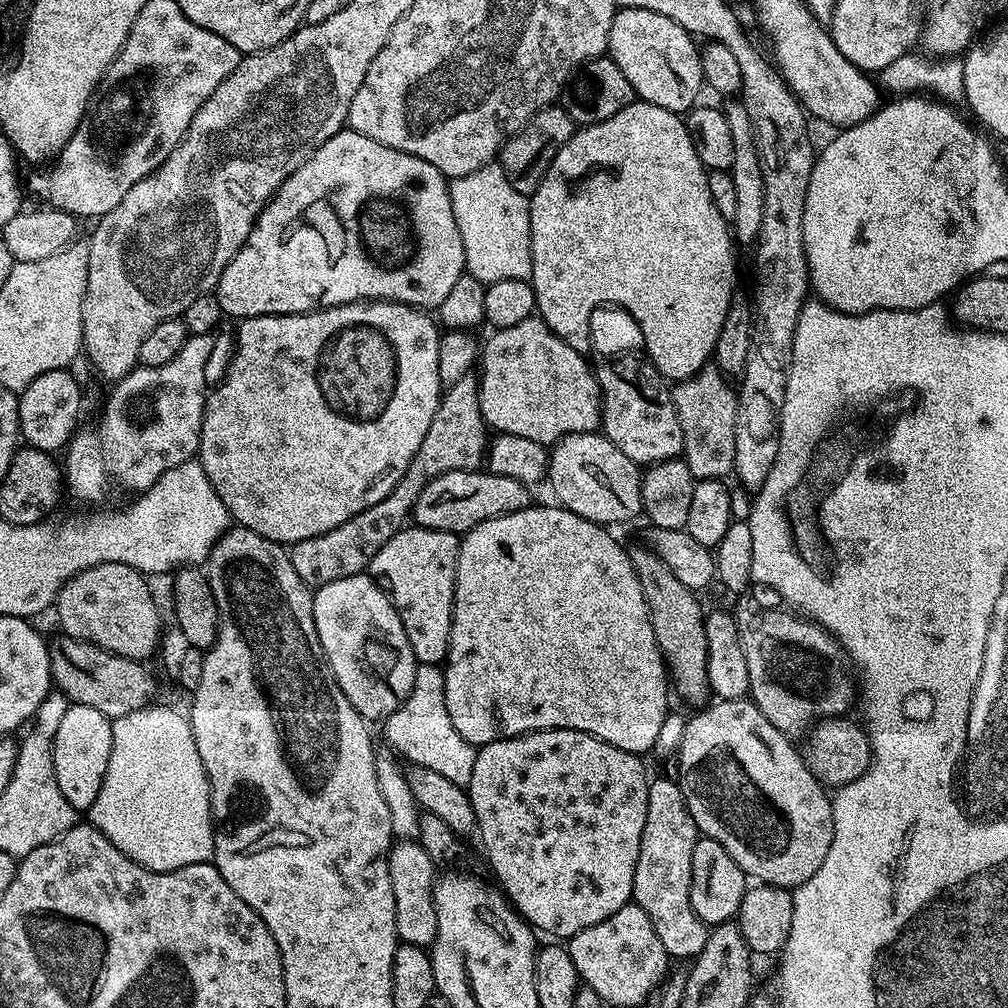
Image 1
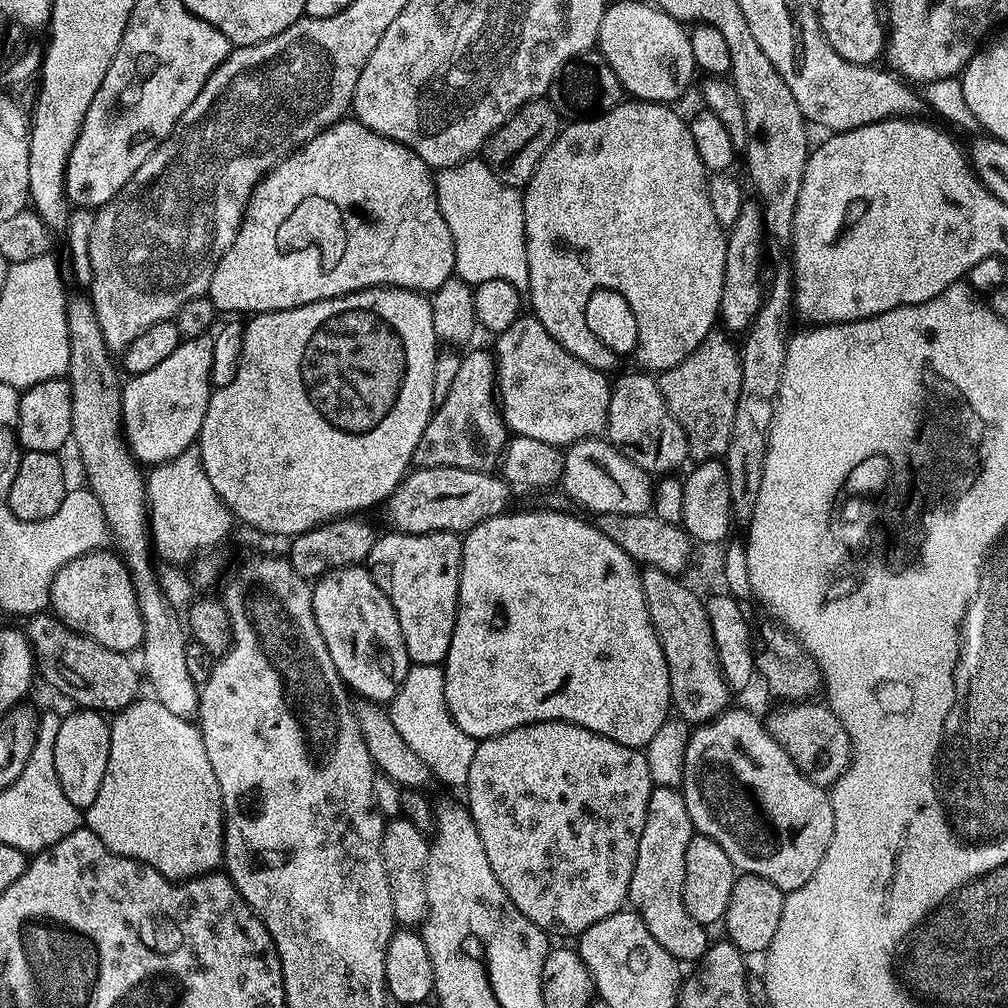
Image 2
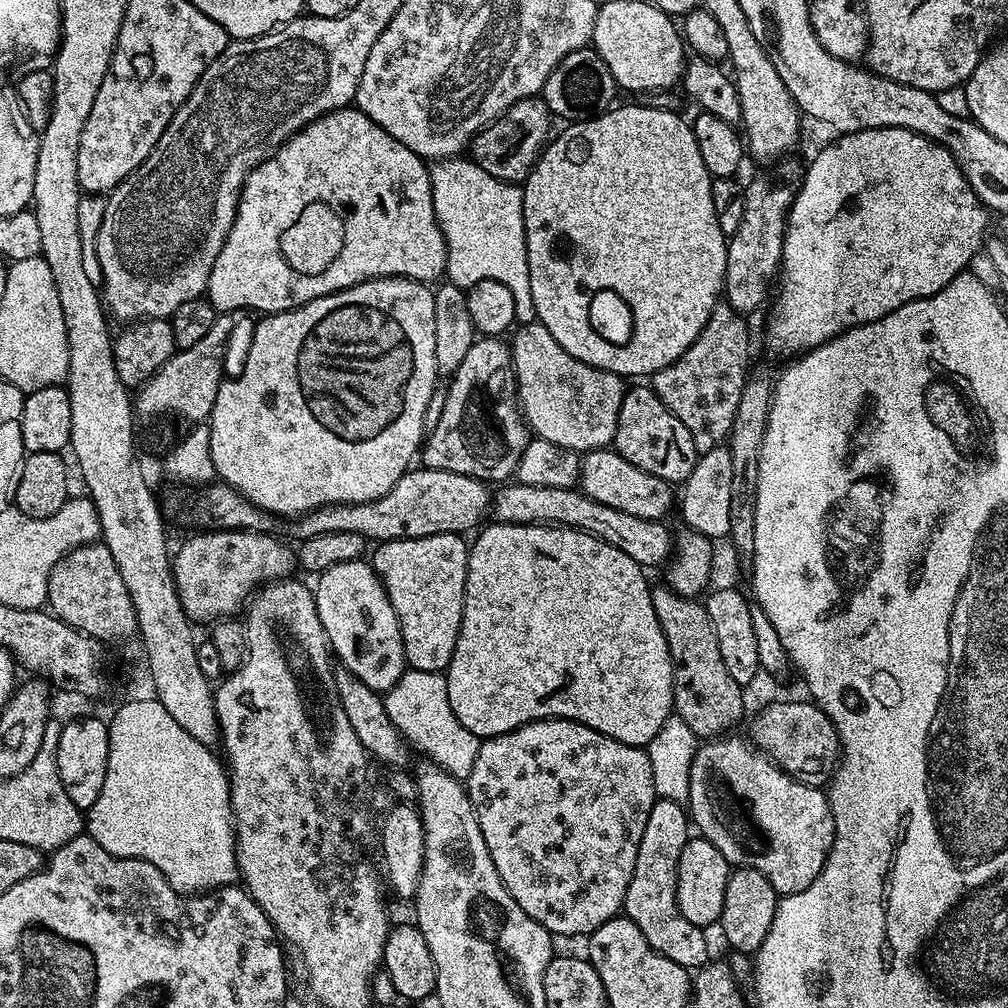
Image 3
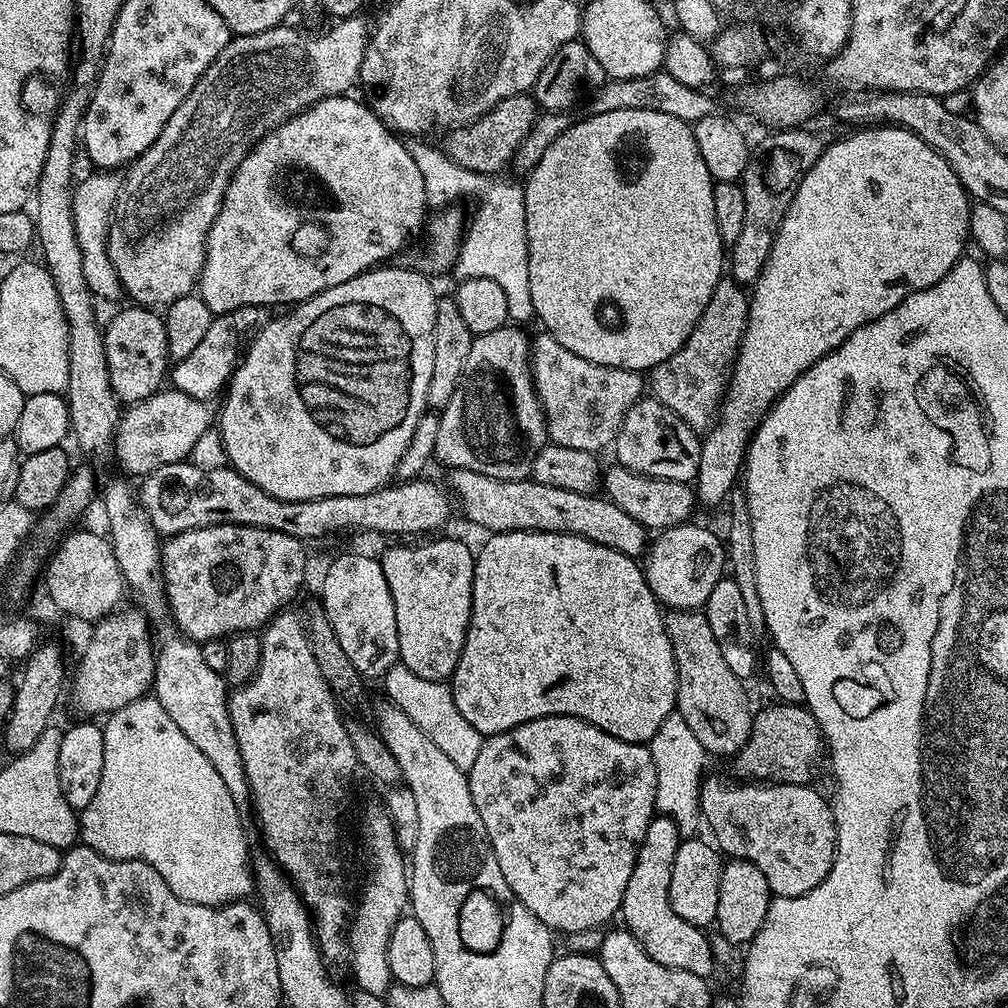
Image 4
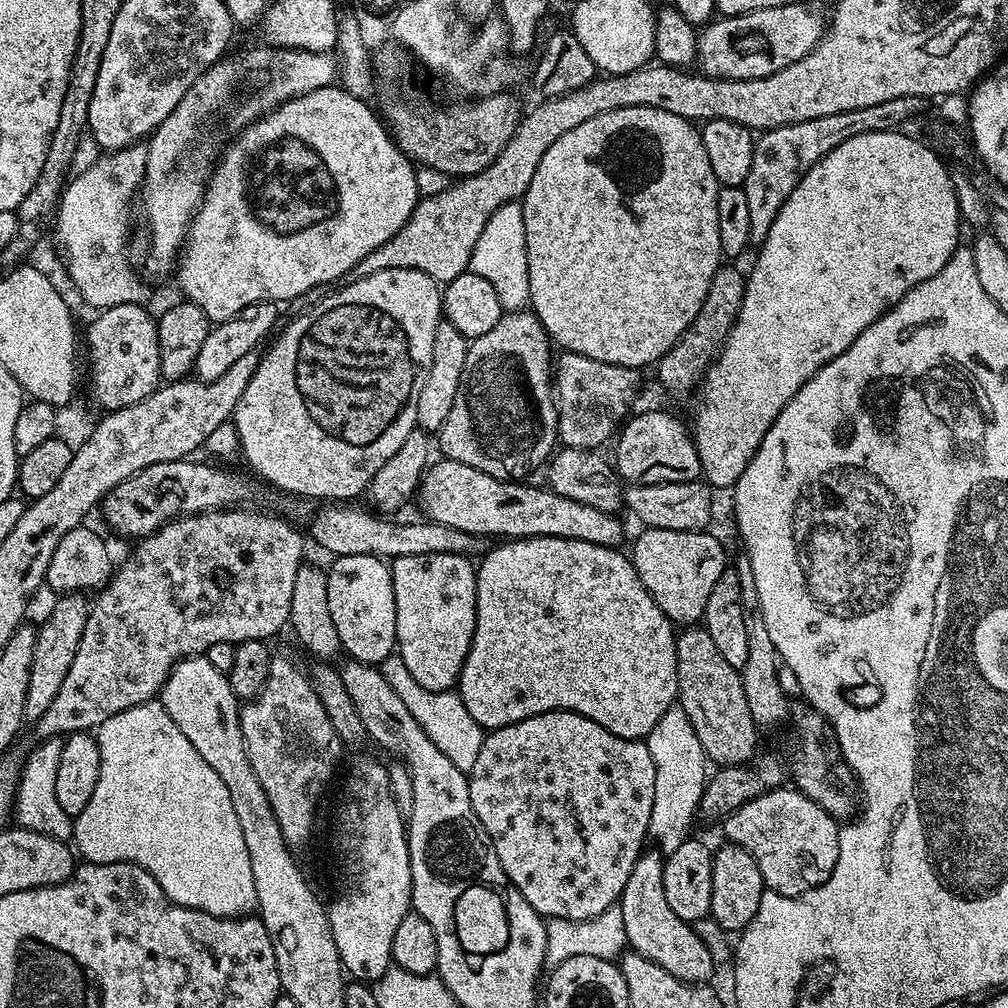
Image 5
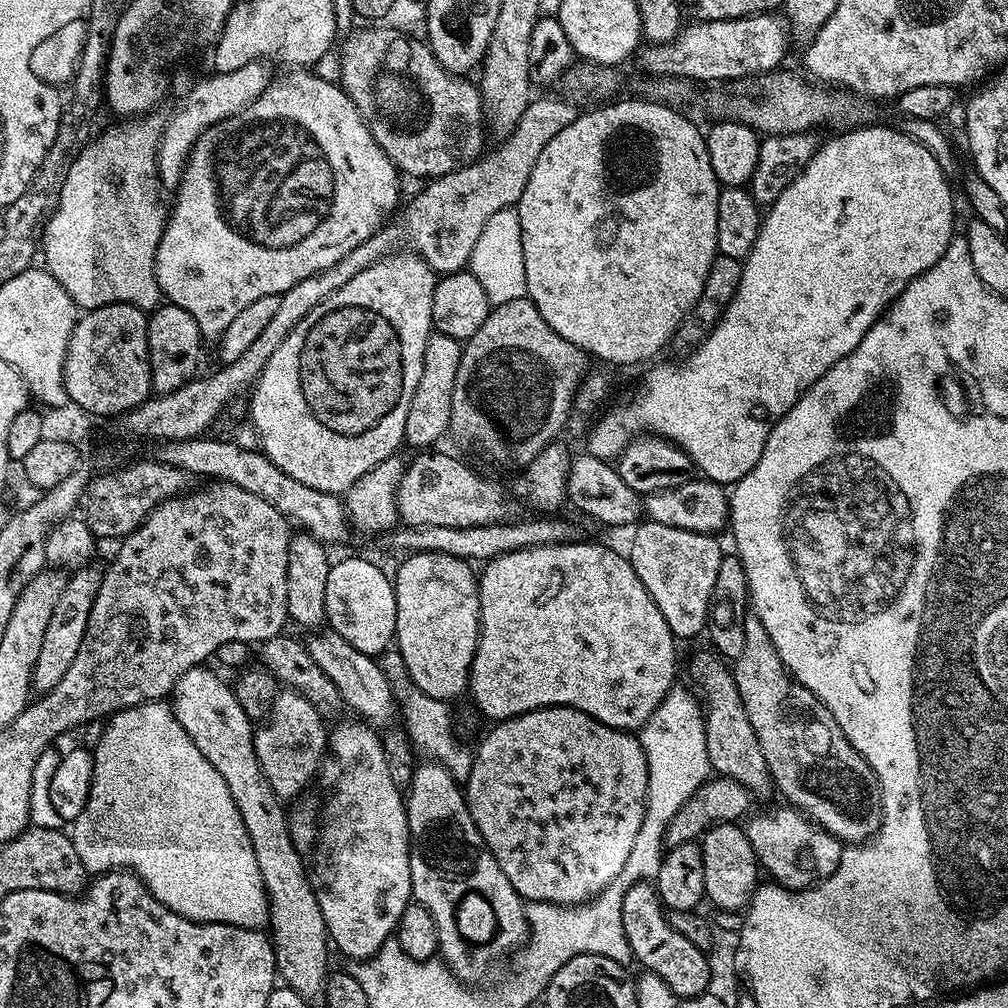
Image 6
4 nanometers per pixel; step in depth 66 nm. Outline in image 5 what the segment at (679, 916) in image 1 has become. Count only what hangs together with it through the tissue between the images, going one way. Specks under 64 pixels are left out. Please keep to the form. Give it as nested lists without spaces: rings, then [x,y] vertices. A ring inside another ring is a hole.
[[[645,850],[634,862],[630,878],[622,890],[618,906],[622,910],[622,926],[626,930],[627,947],[642,958],[662,966],[666,974],[674,974],[687,984],[702,984],[711,981],[714,965],[706,943],[695,933],[689,921],[678,918],[666,903],[666,890],[662,890],[664,856],[659,851]]]

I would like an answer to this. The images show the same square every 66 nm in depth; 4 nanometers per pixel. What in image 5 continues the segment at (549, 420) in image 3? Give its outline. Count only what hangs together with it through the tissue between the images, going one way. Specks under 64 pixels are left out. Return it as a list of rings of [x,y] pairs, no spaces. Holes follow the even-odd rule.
[[[561,351],[554,360],[556,434],[559,443],[565,448],[593,450],[599,449],[599,444],[606,443],[608,439],[609,443],[633,411],[632,403],[640,392],[640,376],[642,372],[639,368],[598,362],[589,356]]]

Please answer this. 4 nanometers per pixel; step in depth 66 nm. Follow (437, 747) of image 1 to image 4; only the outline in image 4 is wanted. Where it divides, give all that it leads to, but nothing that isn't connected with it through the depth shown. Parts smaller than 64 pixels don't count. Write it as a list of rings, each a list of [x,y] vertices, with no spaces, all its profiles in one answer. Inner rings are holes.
[[[399,662],[383,676],[382,684],[383,695],[400,707],[423,730],[426,738],[430,738],[430,742],[434,742],[434,746],[438,746],[438,750],[442,750],[442,754],[446,754],[446,758],[454,762],[454,766],[468,773],[478,759],[478,750],[482,750],[485,737],[474,730],[474,726],[470,726],[470,722],[462,718],[462,714],[458,714],[451,687],[442,680],[418,678],[414,670]]]

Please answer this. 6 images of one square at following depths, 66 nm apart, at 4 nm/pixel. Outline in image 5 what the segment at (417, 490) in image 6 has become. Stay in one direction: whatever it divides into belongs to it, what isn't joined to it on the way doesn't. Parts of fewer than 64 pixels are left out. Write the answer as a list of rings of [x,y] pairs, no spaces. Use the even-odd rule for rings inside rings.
[[[443,458],[429,463],[424,470],[424,477],[420,479],[420,486],[418,489],[418,501],[420,500],[420,508],[425,517],[439,524],[446,526],[454,526],[454,530],[462,530],[471,536],[478,536],[481,538],[489,538],[488,536],[500,536],[496,538],[523,538],[526,536],[557,536],[558,538],[566,538],[567,540],[581,540],[582,542],[594,542],[598,546],[606,546],[607,548],[619,549],[620,543],[624,540],[624,524],[619,519],[619,515],[603,512],[602,510],[594,510],[594,506],[586,506],[582,502],[574,502],[574,498],[562,498],[562,494],[552,491],[547,486],[541,488],[531,488],[528,482],[517,482],[515,480],[499,480],[490,474],[482,474],[482,470],[474,470],[474,466],[462,466],[462,462],[454,462],[453,460],[446,460]]]

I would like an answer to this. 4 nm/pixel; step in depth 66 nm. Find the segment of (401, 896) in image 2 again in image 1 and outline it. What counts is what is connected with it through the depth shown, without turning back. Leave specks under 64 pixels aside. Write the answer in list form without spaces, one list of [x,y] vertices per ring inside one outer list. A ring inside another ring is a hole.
[[[404,838],[393,843],[388,851],[390,886],[394,890],[394,922],[397,937],[403,943],[427,949],[436,938],[436,907],[434,892],[438,879],[437,865],[415,839]]]

